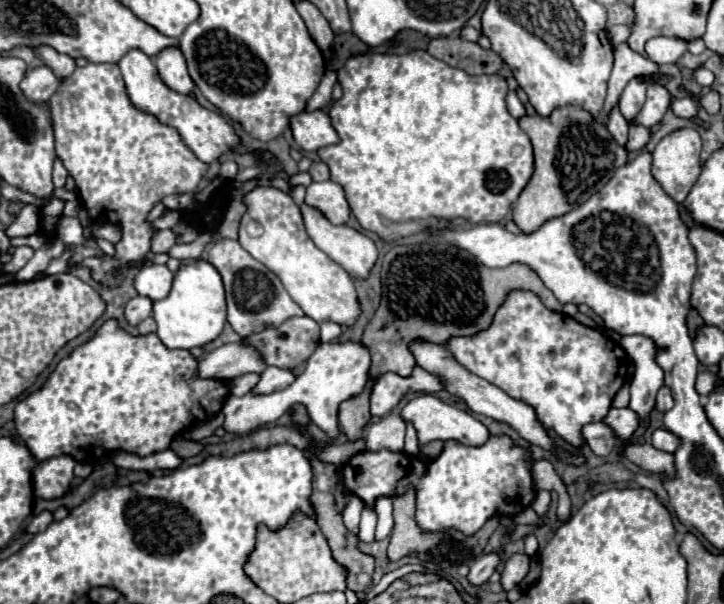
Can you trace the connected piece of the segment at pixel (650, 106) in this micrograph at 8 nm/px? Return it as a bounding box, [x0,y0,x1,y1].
[632,84,670,128]

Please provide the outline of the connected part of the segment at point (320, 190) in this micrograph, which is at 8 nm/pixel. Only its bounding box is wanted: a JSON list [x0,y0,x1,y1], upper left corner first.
[304,180,350,224]

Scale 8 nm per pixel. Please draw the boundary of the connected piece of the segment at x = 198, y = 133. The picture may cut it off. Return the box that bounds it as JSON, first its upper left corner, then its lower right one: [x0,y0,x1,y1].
[118,50,242,164]

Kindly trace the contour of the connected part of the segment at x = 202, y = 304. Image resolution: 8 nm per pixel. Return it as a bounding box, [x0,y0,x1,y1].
[154,260,226,348]

